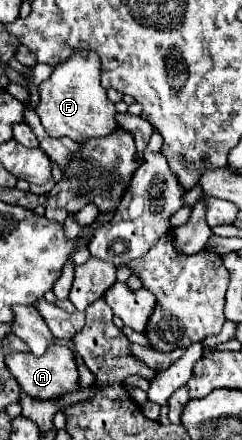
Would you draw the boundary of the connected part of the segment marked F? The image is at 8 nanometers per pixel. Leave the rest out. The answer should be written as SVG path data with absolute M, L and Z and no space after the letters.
M74 53L66 63L58 65L54 73L40 85L40 103L36 107L44 129L50 137L70 137L76 143L86 139L106 137L118 129L116 107L106 97L106 89L100 87L100 59L96 53Z

